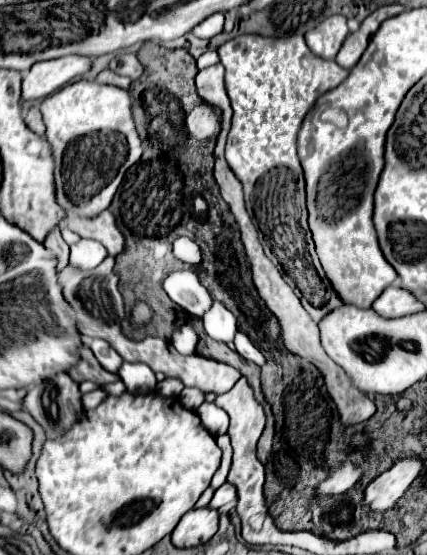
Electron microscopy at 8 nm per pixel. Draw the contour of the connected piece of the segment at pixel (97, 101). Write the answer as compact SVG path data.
M75 81L49 95L41 103L41 113L45 121L45 137L55 153L55 185L57 201L67 209L67 215L95 217L107 209L131 165L141 159L141 139L135 131L135 121L131 113L131 95L113 85L101 85L95 81Z

